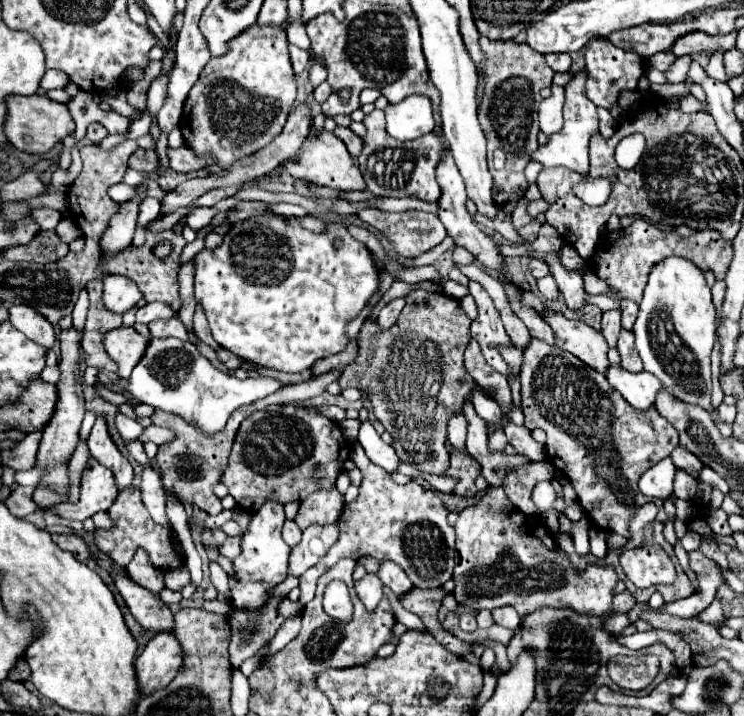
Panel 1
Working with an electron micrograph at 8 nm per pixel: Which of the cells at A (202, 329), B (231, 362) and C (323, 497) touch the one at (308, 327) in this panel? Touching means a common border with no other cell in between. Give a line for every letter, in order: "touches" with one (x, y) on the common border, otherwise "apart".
A: touches (208, 324)
B: touches (233, 353)
C: apart

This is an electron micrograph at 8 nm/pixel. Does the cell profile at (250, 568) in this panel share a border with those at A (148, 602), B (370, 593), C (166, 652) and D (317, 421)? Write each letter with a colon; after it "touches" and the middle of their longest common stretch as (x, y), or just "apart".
A: apart
B: apart
C: apart
D: touches (265, 502)

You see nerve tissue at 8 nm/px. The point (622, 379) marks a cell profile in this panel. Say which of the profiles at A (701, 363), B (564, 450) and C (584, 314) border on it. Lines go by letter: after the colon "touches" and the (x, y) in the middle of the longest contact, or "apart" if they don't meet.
A: touches (655, 376)
B: touches (625, 399)
C: apart

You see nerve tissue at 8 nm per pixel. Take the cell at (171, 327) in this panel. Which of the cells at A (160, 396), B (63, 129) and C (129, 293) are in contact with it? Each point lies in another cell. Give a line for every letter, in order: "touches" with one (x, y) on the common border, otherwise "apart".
A: touches (170, 337)
B: apart
C: apart

